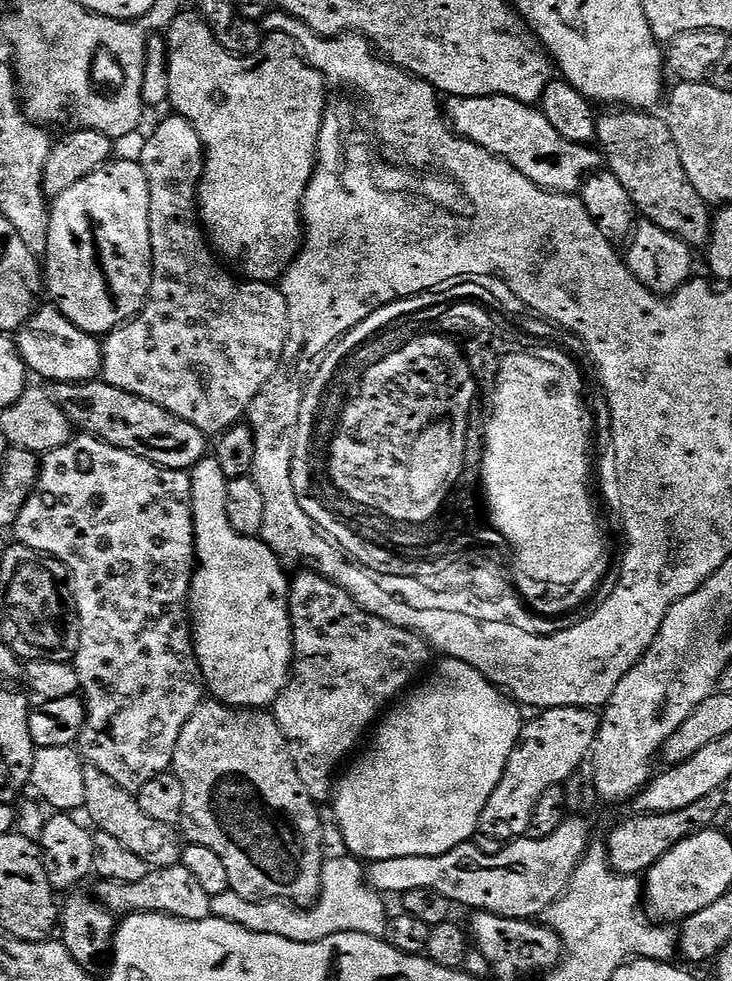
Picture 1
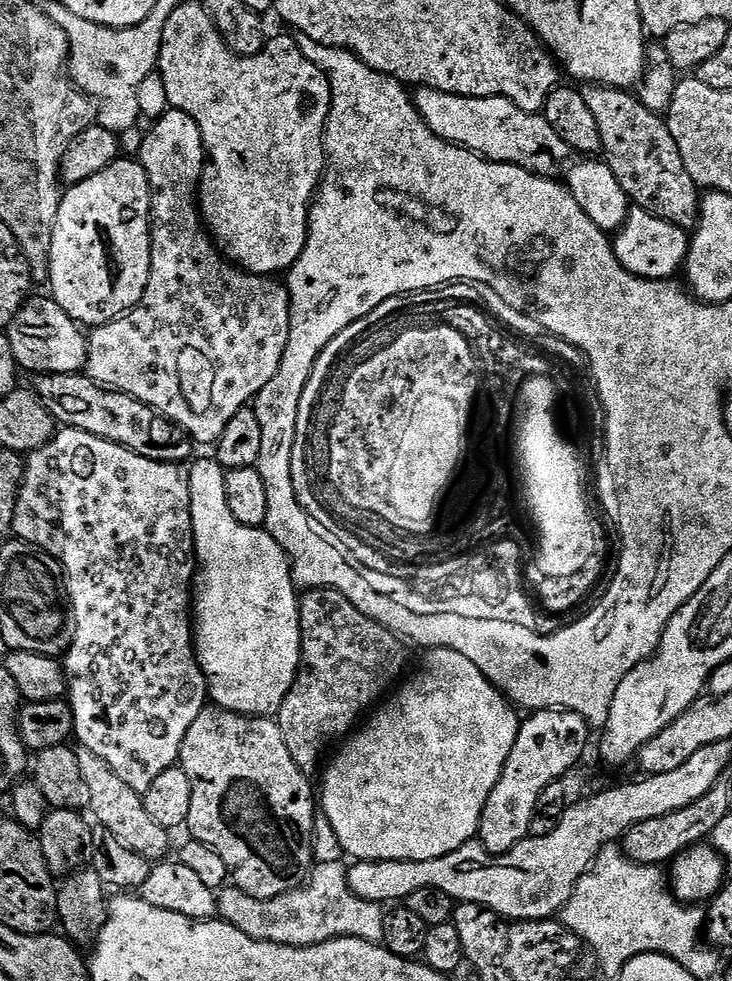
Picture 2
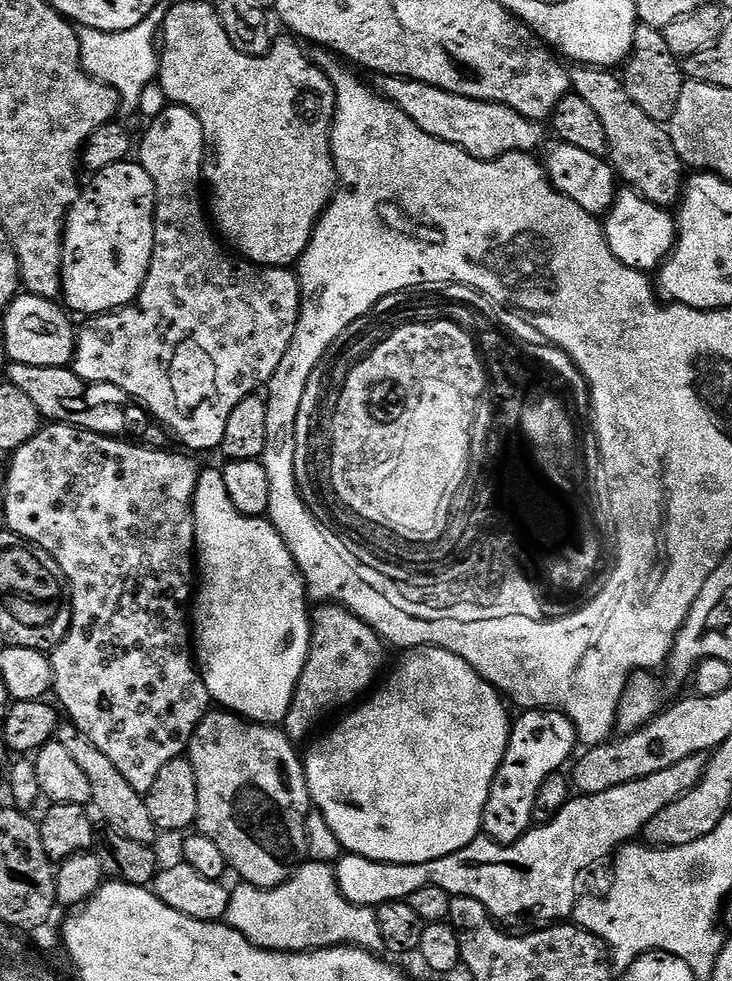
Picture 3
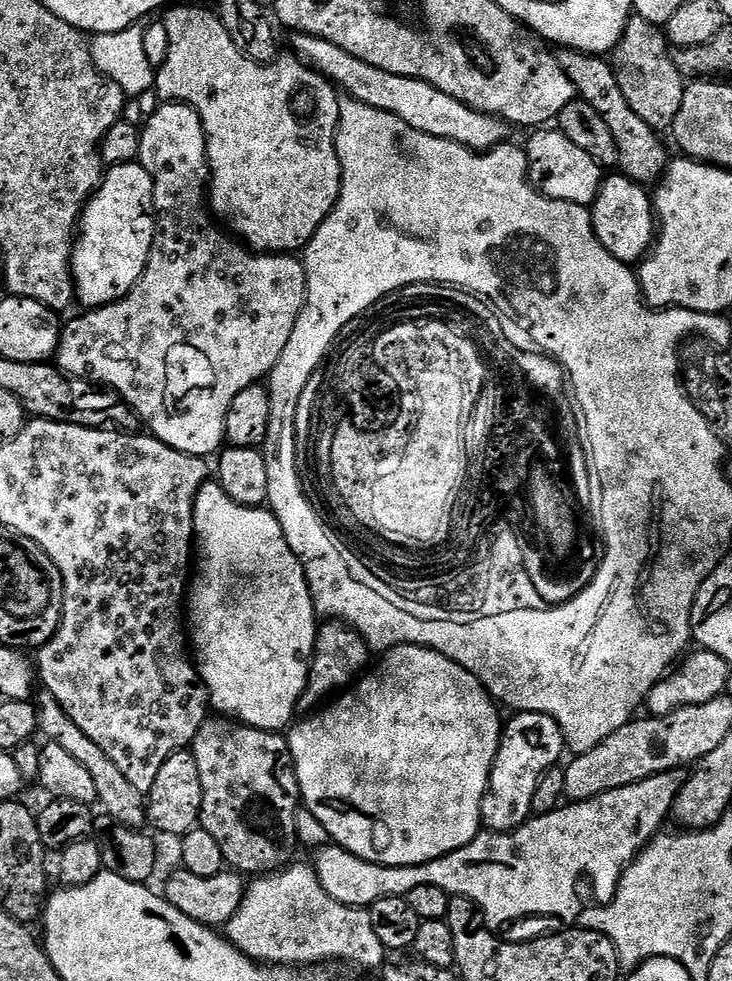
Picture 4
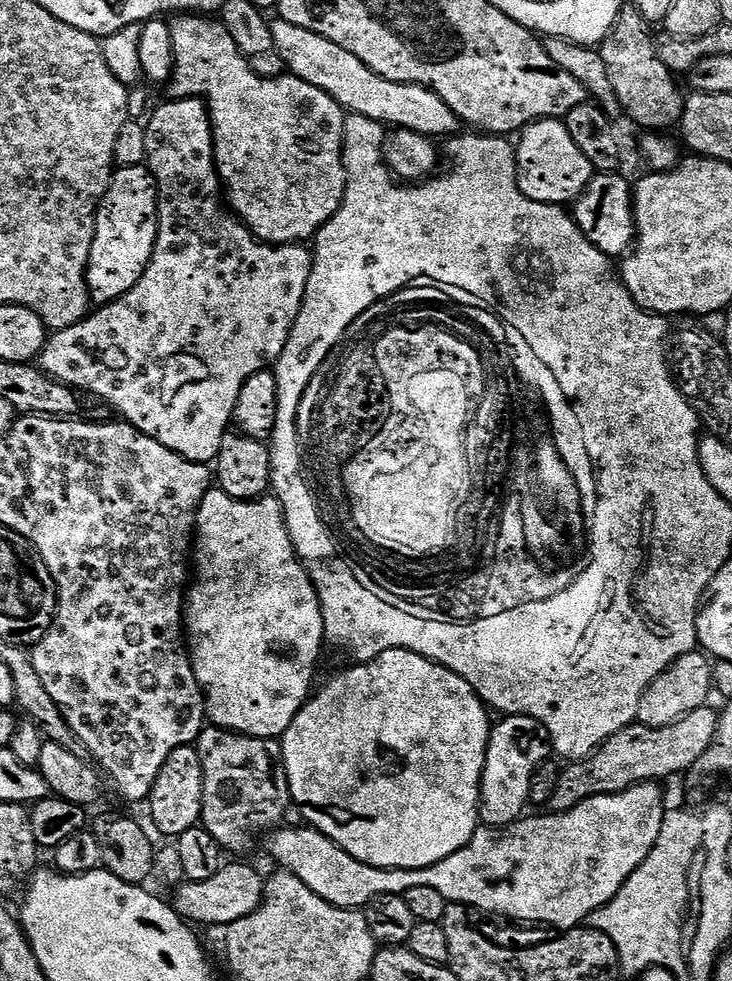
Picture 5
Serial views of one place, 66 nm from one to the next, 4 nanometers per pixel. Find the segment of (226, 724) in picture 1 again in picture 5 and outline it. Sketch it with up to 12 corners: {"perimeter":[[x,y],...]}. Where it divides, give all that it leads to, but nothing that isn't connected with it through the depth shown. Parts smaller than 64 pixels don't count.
{"perimeter":[[208,726],[202,826],[225,853],[285,823],[279,739]]}

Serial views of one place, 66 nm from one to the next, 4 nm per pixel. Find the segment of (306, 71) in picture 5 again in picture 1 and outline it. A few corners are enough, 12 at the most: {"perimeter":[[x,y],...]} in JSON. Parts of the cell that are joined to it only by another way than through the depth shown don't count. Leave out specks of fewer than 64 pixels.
{"perimeter":[[454,96],[453,132],[547,192],[579,193],[602,168],[539,107]]}

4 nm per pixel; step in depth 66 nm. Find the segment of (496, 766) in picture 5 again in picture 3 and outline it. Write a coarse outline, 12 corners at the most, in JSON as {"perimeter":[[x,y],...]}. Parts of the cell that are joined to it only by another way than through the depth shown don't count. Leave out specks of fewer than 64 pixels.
{"perimeter":[[563,712],[515,717],[483,835],[518,842],[534,798],[578,748]]}

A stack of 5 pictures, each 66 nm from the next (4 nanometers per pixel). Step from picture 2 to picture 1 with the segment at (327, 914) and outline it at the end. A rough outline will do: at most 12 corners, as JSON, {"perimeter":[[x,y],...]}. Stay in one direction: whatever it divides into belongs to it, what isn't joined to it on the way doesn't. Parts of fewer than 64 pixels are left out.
{"perimeter":[[351,854],[325,859],[311,906],[212,897],[212,916],[290,942],[388,935],[390,911]]}

